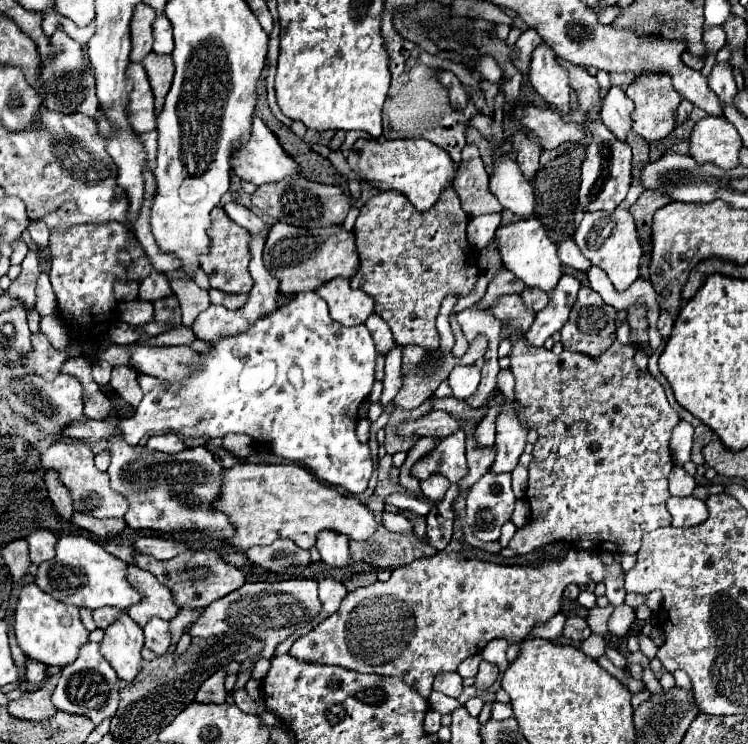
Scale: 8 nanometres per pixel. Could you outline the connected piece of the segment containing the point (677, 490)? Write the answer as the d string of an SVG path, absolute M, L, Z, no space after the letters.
M674 466L672 474L670 474L672 496L688 496L688 494L692 494L694 488L696 488L696 480L682 466Z

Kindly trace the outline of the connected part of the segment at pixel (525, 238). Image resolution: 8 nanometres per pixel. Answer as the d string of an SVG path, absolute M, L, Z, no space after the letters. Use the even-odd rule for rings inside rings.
M528 218L528 220L498 226L496 242L498 242L500 256L502 256L502 264L508 270L512 270L516 278L520 278L526 286L540 286L544 292L554 290L556 282L562 276L562 262L558 258L556 244L550 242L538 218Z

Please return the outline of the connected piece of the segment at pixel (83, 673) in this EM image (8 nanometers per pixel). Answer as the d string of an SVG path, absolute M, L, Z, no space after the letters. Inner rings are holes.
M88 642L86 646L82 646L78 658L70 666L62 668L60 674L62 674L60 682L52 694L52 704L58 710L64 710L68 714L86 716L96 726L102 724L106 718L112 718L112 714L116 714L122 684L120 684L120 678L114 674L114 668L100 654L100 646L96 642ZM104 686L110 688L110 694L102 690Z

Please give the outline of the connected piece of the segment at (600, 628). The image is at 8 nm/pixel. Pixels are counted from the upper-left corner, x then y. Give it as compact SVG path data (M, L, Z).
M608 604L606 608L594 606L594 608L588 612L588 616L586 616L588 626L592 628L592 632L604 636L604 634L608 632L608 620L610 620L612 612L614 612L614 606L612 606L612 604Z

